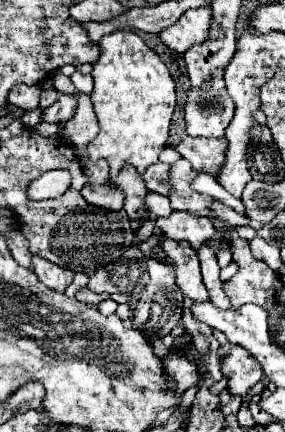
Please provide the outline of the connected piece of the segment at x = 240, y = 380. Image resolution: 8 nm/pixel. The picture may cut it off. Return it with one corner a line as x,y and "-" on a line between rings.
215,330
215,338
221,342
221,346
225,348
225,354
227,354
221,364
221,372
229,380
227,388
233,396
239,396
243,400
243,404
247,404
249,390
263,378
263,370
245,348
229,344
225,340
225,336
217,330

